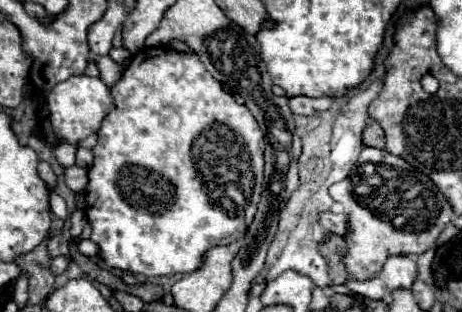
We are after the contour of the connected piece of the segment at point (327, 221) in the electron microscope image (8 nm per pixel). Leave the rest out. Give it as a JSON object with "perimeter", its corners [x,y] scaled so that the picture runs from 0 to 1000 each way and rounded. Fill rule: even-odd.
{"perimeter":[[[695,683],[695,721],[721,747],[721,753],[734,753],[742,760],[751,747],[751,696],[747,689],[729,689],[729,683]]]}

